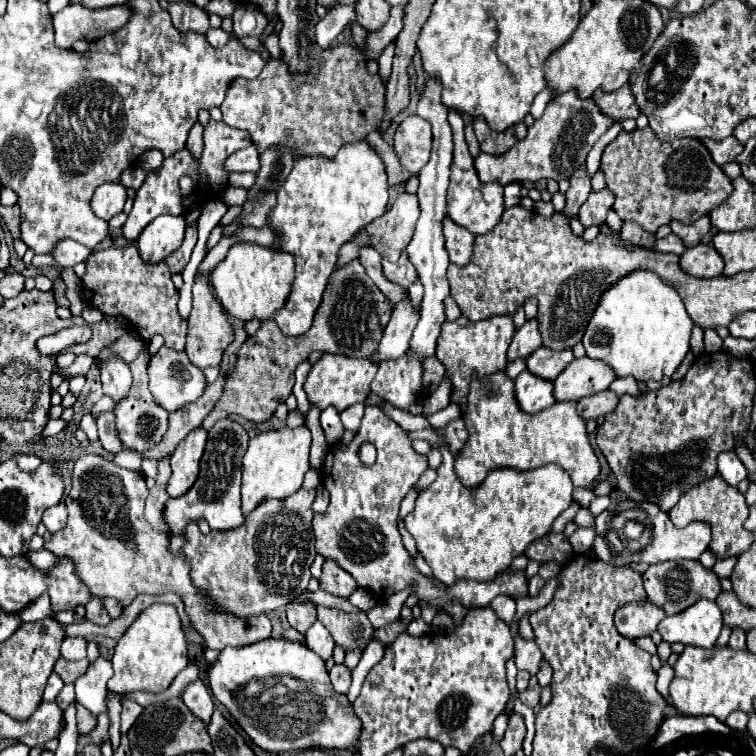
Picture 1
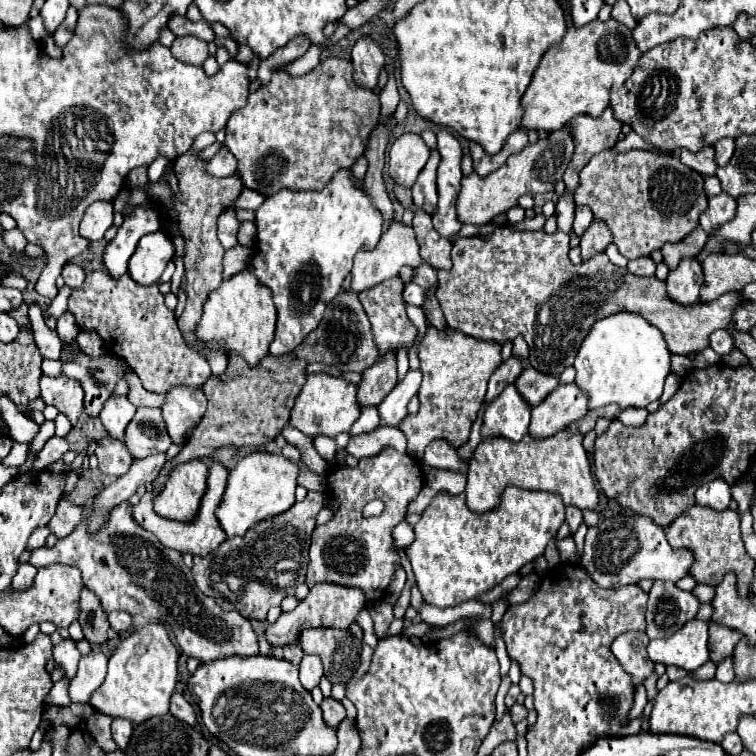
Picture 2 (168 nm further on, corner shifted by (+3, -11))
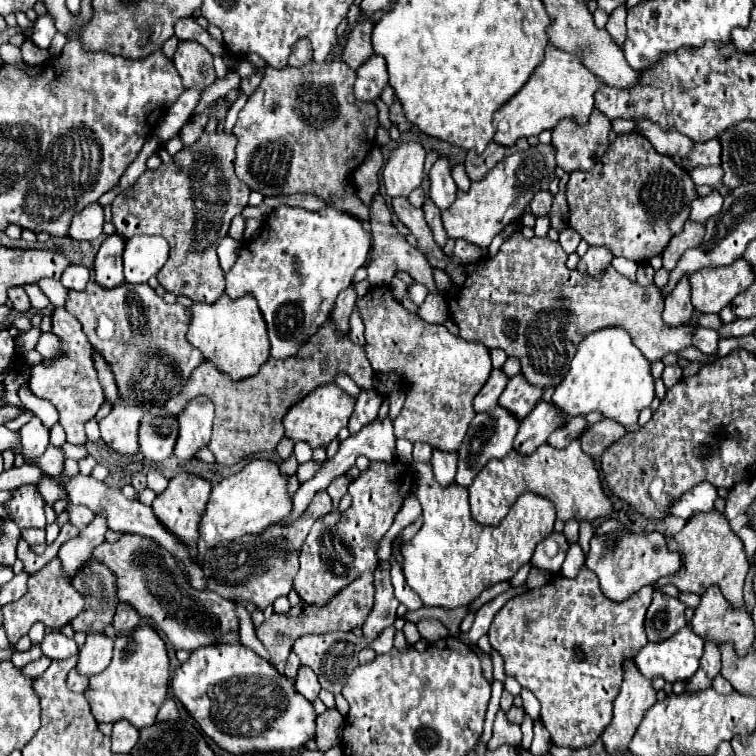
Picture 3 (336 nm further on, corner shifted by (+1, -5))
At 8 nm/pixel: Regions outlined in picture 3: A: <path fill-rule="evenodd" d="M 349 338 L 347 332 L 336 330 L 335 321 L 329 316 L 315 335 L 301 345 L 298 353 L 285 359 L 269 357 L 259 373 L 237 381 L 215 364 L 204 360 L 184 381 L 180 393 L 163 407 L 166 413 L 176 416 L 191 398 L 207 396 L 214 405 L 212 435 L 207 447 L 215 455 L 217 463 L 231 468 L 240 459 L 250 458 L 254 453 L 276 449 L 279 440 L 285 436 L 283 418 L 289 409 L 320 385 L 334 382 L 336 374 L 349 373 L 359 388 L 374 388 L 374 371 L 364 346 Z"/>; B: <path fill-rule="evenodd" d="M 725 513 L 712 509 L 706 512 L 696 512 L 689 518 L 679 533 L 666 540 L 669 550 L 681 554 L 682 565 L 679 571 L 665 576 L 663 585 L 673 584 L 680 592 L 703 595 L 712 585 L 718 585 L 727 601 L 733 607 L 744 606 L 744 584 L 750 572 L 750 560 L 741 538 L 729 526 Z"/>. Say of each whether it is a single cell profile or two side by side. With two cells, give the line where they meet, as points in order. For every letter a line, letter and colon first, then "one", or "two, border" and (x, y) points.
A: one
B: one

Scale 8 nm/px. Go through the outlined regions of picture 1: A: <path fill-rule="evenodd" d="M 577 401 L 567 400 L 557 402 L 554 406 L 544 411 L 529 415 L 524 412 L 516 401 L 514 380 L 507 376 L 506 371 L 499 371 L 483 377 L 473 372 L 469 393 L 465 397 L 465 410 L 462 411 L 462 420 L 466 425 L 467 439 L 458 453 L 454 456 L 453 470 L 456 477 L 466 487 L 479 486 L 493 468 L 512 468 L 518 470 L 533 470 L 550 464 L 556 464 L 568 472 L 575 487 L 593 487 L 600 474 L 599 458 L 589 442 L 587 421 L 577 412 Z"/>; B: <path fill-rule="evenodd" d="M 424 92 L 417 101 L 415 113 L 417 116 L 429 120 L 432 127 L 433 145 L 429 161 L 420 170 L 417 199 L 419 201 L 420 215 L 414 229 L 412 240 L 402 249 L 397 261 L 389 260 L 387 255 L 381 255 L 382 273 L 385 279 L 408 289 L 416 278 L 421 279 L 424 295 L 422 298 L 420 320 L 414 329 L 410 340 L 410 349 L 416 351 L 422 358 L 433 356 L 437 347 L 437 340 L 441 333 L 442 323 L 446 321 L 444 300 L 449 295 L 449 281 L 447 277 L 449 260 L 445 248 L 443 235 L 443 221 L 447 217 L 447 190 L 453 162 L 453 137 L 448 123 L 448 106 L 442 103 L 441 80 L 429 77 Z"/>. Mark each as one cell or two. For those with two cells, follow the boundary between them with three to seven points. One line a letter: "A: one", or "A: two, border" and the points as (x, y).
A: one
B: two, border (407, 247), (407, 256), (415, 268), (417, 276)

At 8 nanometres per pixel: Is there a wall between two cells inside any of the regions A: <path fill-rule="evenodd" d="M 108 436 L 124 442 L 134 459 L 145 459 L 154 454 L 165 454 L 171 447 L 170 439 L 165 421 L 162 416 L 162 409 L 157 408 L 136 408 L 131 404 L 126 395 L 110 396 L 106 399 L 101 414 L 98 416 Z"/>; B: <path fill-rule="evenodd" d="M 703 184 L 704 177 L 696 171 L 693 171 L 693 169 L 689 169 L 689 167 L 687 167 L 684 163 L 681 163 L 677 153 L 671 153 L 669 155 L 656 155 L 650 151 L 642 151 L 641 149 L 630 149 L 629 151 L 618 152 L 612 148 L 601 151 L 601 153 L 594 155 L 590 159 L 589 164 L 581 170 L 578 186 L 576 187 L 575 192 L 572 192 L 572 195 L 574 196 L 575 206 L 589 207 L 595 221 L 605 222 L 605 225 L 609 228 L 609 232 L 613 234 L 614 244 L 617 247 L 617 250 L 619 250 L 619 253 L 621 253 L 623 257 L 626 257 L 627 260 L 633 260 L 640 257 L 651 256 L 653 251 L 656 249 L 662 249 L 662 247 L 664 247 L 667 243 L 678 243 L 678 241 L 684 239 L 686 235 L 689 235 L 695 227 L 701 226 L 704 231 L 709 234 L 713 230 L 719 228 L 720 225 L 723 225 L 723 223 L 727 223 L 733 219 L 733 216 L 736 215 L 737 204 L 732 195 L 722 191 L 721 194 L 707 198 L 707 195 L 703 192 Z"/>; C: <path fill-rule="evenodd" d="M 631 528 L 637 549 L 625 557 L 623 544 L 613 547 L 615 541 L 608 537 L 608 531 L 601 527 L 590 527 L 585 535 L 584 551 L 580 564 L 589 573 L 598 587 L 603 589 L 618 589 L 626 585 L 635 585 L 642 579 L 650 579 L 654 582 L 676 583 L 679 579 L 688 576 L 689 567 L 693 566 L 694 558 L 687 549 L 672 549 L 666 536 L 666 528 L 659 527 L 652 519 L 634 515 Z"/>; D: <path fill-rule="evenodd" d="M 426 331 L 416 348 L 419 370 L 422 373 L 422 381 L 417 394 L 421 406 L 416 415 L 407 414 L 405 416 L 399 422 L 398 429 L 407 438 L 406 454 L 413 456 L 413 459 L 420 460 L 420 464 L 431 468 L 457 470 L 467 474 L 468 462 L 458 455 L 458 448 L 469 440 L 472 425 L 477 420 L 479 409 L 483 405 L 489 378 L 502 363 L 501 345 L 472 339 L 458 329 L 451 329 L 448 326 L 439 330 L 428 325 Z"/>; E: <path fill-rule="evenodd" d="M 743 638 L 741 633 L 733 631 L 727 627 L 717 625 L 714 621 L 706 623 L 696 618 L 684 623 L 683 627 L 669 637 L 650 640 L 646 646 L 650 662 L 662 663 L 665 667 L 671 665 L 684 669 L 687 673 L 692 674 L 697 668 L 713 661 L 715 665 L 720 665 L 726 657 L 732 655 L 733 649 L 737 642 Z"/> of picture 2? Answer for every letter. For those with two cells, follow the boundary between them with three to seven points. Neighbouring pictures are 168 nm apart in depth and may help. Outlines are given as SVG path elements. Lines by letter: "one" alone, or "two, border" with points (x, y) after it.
A: two, border (136, 408), (124, 430), (124, 441)
B: two, border (708, 198), (707, 204), (698, 215), (698, 225)
C: one
D: two, border (457, 449), (444, 439), (436, 439), (423, 450), (420, 459)
E: two, border (708, 623), (707, 641), (708, 659)

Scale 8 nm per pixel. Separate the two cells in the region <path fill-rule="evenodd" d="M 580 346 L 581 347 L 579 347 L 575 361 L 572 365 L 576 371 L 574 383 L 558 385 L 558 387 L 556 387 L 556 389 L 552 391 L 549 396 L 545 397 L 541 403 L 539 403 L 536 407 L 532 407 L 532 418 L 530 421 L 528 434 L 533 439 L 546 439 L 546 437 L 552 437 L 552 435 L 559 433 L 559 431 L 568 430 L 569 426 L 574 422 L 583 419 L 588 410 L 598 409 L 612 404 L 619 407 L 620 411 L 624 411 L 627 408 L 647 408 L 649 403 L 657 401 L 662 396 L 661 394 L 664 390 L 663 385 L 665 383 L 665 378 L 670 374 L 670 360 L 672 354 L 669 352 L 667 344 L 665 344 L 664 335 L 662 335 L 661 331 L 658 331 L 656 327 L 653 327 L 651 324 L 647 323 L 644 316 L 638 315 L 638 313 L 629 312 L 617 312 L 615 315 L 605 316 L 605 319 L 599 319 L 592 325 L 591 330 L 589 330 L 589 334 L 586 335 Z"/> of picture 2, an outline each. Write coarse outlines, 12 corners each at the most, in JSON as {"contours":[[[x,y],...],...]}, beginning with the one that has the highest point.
{"contours":[[[638,313],[595,322],[574,383],[588,410],[647,408],[672,354]],[[558,385],[531,409],[528,434],[546,439],[585,417],[588,397]]]}

